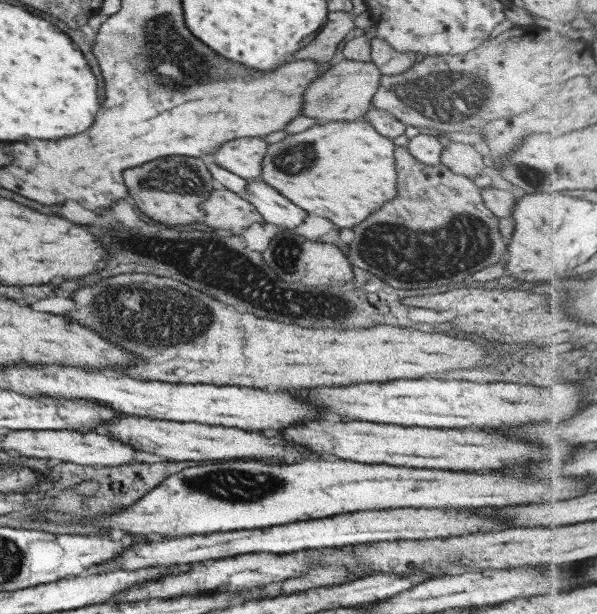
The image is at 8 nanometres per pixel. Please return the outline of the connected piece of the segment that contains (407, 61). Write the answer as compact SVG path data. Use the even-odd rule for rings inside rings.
M371 38L371 62L373 62L382 75L399 75L407 72L417 61L415 52L395 51L383 38Z

